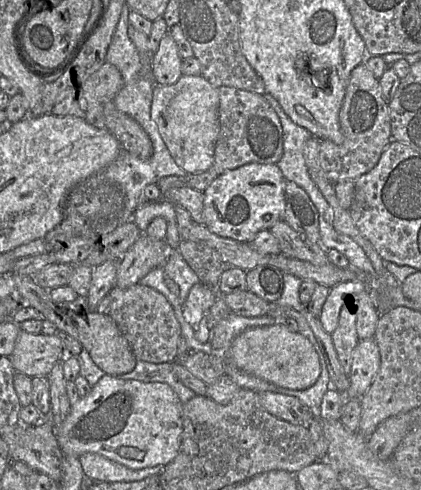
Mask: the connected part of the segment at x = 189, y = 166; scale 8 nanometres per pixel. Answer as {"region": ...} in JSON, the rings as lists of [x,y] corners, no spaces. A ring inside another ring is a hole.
{"region":[[[181,75],[172,85],[156,84],[153,89],[151,118],[176,164],[187,174],[198,174],[213,166],[219,134],[218,88],[202,75]]]}

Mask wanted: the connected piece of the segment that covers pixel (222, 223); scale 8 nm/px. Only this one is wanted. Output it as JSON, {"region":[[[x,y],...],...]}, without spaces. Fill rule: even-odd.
{"region":[[[247,163],[218,175],[203,191],[204,225],[213,233],[240,242],[251,241],[263,229],[270,229],[283,219],[285,177],[276,163]]]}

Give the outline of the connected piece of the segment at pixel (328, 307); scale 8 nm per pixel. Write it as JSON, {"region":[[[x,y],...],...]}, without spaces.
{"region":[[[347,281],[330,288],[318,317],[323,329],[331,335],[338,325],[339,313],[347,299],[355,293],[364,291],[367,285],[363,281]]]}

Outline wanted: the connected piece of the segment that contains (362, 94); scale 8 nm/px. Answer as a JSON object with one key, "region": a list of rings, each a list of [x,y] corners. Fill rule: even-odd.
{"region":[[[360,63],[351,71],[339,111],[339,123],[344,135],[341,144],[328,139],[319,140],[319,164],[326,178],[333,184],[356,180],[369,172],[378,163],[389,142],[394,140],[391,136],[388,102],[383,98],[379,79],[365,63]]]}

